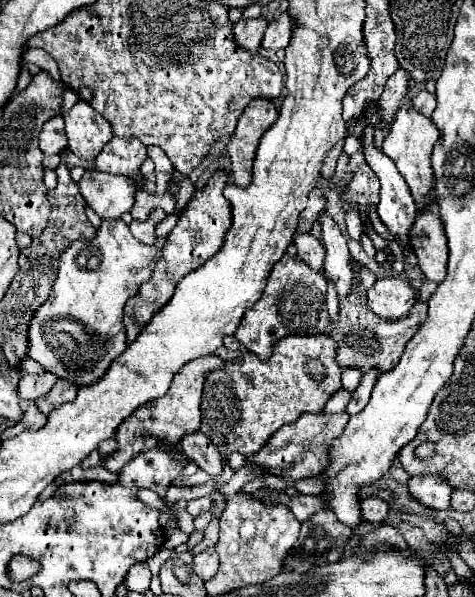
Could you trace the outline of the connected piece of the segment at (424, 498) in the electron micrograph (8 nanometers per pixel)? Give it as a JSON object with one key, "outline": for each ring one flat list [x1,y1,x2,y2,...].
{"outline":[[413,476,407,482,409,496,431,510,447,510,453,488,437,476]]}

